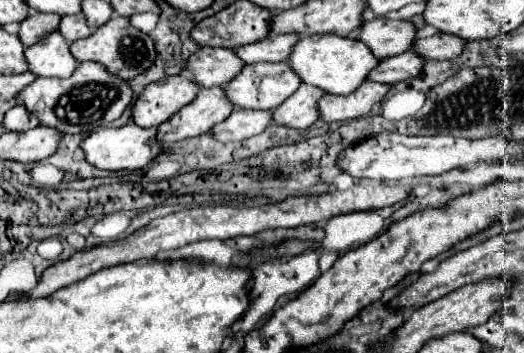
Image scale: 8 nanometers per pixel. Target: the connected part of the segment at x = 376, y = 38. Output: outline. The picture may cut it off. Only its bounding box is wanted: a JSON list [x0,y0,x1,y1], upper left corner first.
[357,18,417,60]

